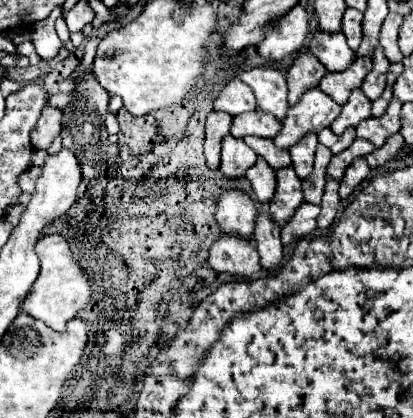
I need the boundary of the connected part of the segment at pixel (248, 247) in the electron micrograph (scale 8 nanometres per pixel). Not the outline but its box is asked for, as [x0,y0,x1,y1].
[208,232,262,276]

